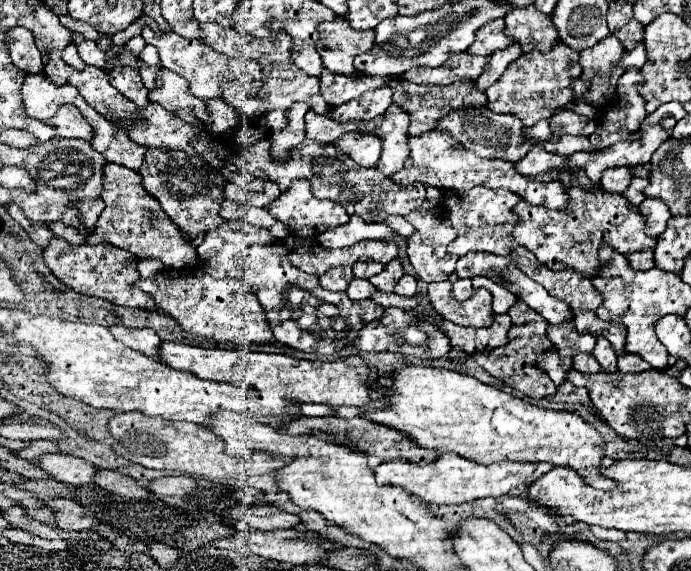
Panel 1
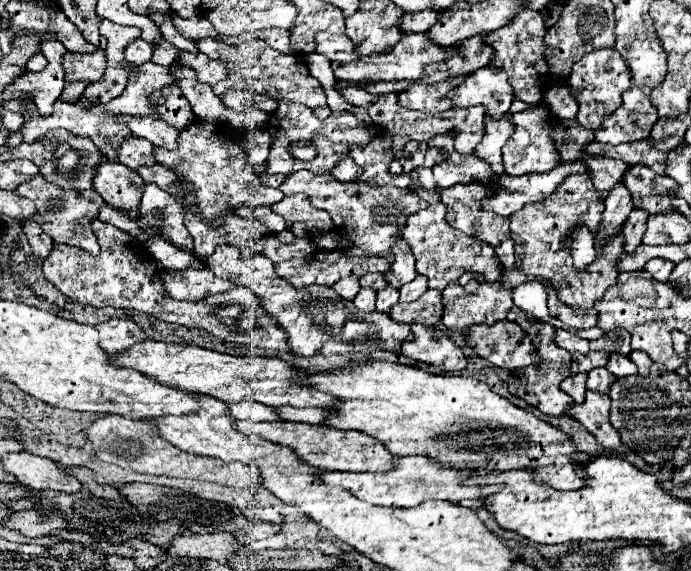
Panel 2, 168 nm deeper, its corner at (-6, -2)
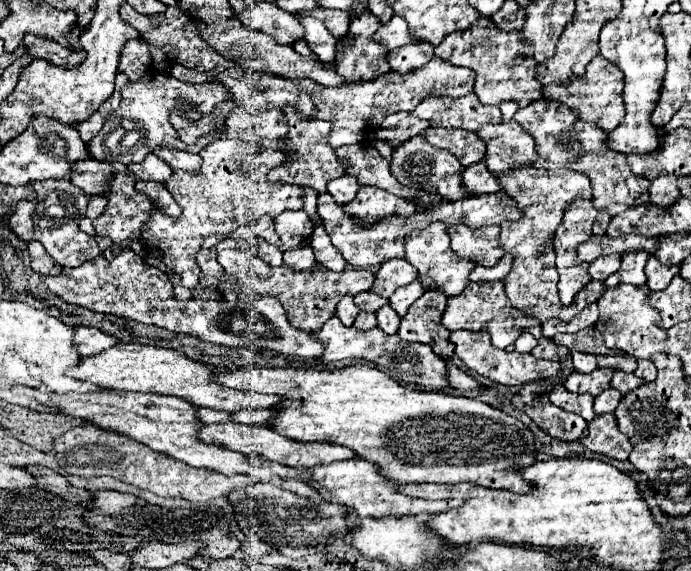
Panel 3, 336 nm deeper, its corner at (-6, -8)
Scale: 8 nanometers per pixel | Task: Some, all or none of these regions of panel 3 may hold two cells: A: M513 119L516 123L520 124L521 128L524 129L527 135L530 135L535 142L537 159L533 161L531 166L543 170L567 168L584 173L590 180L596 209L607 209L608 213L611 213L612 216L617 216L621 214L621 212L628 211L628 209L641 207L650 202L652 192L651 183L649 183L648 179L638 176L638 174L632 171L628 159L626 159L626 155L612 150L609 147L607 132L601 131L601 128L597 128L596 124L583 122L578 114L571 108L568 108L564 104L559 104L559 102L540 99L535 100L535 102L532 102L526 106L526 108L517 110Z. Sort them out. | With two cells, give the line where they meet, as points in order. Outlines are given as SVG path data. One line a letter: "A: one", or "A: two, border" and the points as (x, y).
A: one

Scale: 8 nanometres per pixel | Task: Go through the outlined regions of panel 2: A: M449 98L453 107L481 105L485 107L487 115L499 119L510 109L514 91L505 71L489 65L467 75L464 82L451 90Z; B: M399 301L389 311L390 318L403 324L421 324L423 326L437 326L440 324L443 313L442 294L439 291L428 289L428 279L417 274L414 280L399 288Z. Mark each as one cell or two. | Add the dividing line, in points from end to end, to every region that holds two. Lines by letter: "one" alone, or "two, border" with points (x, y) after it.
A: one
B: two, border (428, 289), (413, 301), (398, 301)

